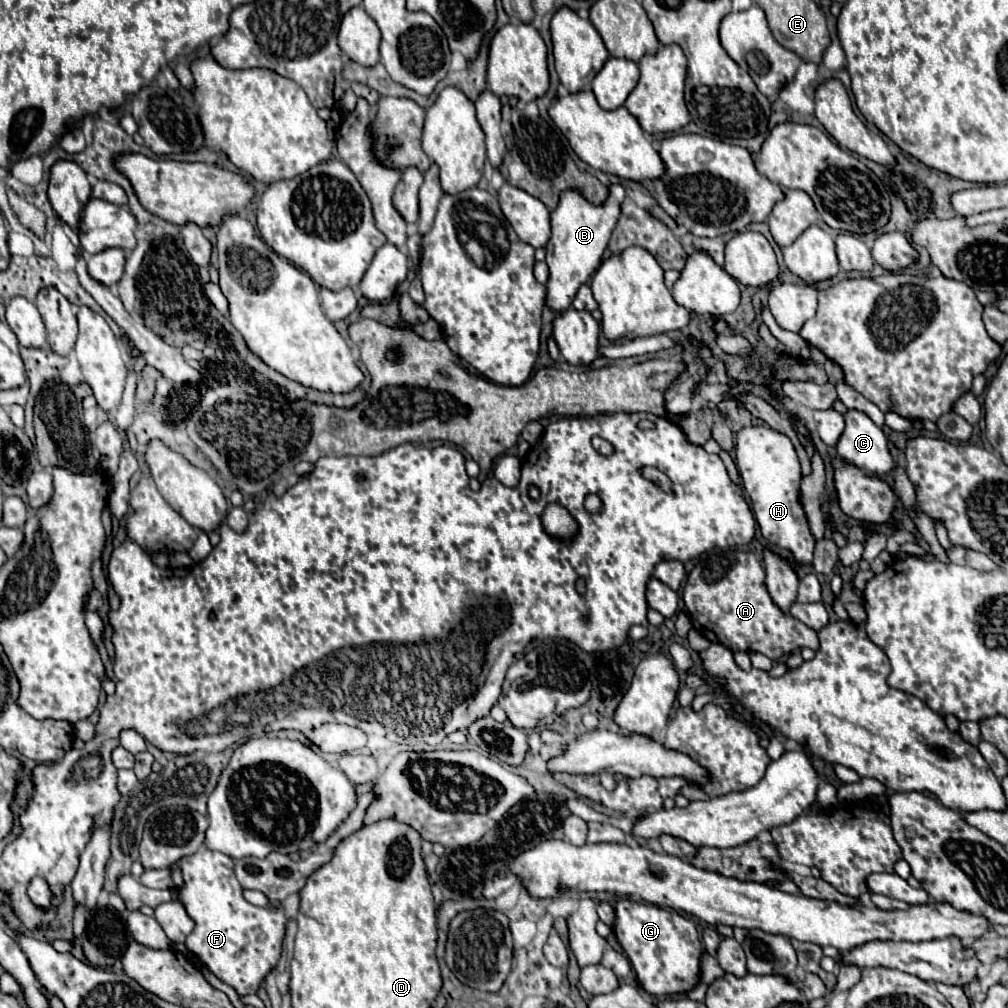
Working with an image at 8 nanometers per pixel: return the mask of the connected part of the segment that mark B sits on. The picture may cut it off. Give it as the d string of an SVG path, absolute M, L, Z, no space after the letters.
M609 185L607 189L607 199L599 205L589 203L579 189L565 189L559 197L559 205L551 211L551 239L547 243L547 305L551 305L555 311L567 309L577 289L587 283L593 271L599 267L609 237L617 225L617 219L621 217L625 187Z

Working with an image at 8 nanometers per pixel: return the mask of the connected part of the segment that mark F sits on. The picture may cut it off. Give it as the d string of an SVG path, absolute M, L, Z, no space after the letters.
M201 847L197 853L181 859L181 869L183 869L183 887L179 889L147 889L133 877L121 877L119 879L119 895L125 901L129 911L137 911L143 905L157 907L159 903L169 903L169 901L179 901L183 903L187 915L193 919L195 929L187 937L185 945L189 951L193 951L203 965L207 965L223 983L231 985L237 993L257 993L261 981L265 975L277 965L279 955L281 955L281 945L285 937L285 911L283 907L277 909L263 909L257 905L251 905L249 901L243 899L243 887L235 879L233 873L233 859L219 851L209 851L207 847Z

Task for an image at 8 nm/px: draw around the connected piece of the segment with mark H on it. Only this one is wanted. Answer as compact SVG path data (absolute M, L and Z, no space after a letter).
M769 425L743 427L737 433L735 457L739 475L743 479L743 489L751 501L753 517L761 527L763 537L781 553L793 557L793 561L811 563L815 539L809 531L807 517L799 501L799 485L803 475L791 439Z

